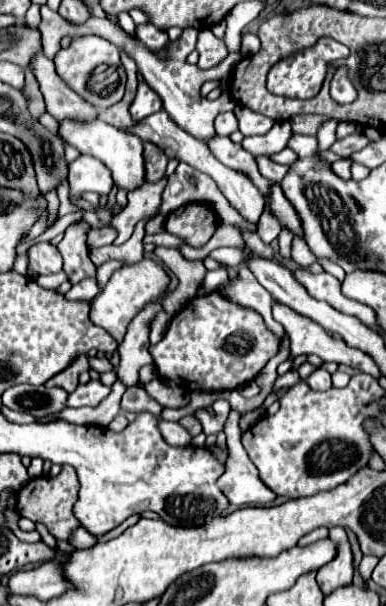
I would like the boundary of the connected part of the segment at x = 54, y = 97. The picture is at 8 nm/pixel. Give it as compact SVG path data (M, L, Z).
M43 53L33 55L29 63L39 89L45 99L45 109L57 119L77 119L77 121L89 121L97 117L97 109L89 105L85 99L81 99L75 91L71 91L61 77L55 71L55 65L51 59L47 59Z

